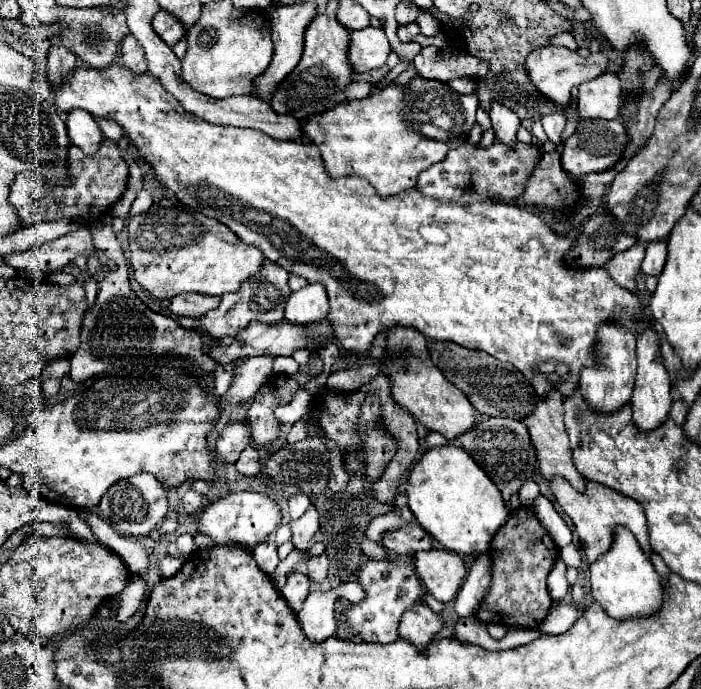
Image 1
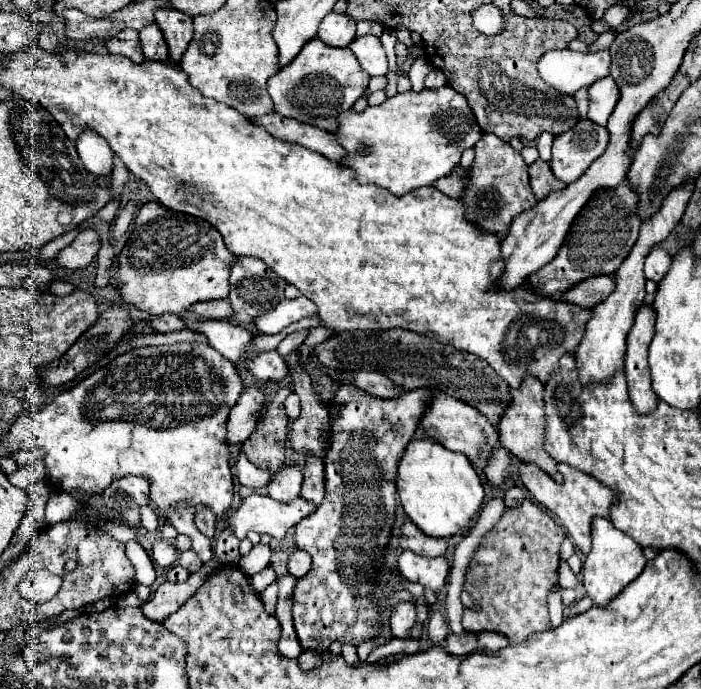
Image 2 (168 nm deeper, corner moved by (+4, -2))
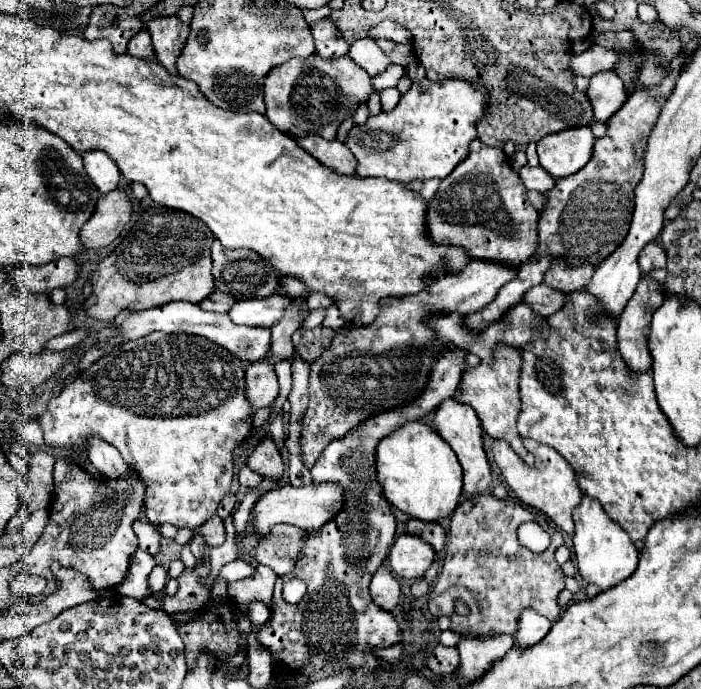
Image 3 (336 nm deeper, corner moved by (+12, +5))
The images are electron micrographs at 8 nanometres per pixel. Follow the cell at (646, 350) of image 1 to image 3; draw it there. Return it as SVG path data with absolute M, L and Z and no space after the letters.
M648 274L642 276L644 280L638 282L638 288L634 292L634 296L628 300L624 312L620 314L618 318L618 350L630 370L630 376L636 378L644 372L650 372L650 364L652 364L652 356L650 356L650 350L648 350L648 332L650 332L650 320L652 320L652 314L654 310L662 304L664 300L664 290L658 282L654 280L646 280L650 278Z

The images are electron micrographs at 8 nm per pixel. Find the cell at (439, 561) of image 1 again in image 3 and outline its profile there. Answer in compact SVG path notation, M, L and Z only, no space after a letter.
M400 536L388 554L392 570L402 578L422 578L434 562L434 548L418 536Z

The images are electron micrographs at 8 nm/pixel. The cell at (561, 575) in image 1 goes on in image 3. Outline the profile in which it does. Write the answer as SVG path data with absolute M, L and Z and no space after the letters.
M526 609L519 618L518 634L514 636L514 640L522 648L532 646L532 644L540 642L548 634L550 628L552 628L552 622L548 618L532 609Z

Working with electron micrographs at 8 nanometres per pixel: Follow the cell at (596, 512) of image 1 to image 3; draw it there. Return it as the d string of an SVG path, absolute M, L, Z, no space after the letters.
M524 440L524 446L528 452L534 454L536 464L528 466L516 452L510 448L508 442L494 442L492 452L494 452L494 462L500 468L502 476L506 478L508 486L514 490L516 498L522 500L524 504L534 506L536 510L542 510L548 514L548 518L568 536L574 536L574 520L572 520L572 510L582 502L584 492L578 486L578 476L574 474L574 468L550 446L534 442L534 440Z

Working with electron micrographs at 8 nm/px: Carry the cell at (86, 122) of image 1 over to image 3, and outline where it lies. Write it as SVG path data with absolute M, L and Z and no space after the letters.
M86 152L82 160L88 176L100 192L106 194L118 186L120 170L116 168L116 164L112 164L112 158L106 152Z

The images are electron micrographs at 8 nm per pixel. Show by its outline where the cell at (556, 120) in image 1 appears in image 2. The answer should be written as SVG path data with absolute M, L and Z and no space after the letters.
M540 135L540 137L538 137L538 143L536 143L536 149L540 151L540 159L546 161L546 163L550 161L552 141L554 141L554 135Z

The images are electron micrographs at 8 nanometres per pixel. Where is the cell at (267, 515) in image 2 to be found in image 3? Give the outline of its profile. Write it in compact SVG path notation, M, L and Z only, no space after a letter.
M290 484L278 486L278 488L266 492L254 504L252 528L258 538L268 536L270 530L274 528L274 524L280 524L280 522L294 524L298 528L320 528L324 522L328 522L336 516L340 506L342 506L342 490L338 484L320 484L320 486L308 484L308 486L300 486L300 488L294 488Z

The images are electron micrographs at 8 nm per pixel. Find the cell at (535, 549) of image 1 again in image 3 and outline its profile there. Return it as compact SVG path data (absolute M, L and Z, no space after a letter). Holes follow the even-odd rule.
M476 494L464 500L450 518L446 558L442 574L430 590L430 614L450 616L450 630L462 636L492 636L492 634L516 634L518 618L526 608L536 610L548 620L560 616L556 602L564 588L564 574L554 560L554 550L564 544L564 536L558 530L550 530L552 544L544 552L532 552L518 542L518 522L538 520L540 514L520 504L516 498L498 500L492 494ZM454 586L464 586L474 594L478 610L466 616L454 614Z

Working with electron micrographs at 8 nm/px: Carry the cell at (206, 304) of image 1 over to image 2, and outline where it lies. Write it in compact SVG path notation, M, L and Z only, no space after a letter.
M216 299L216 301L204 301L204 303L194 303L192 313L204 319L230 319L232 317L232 307L230 299Z

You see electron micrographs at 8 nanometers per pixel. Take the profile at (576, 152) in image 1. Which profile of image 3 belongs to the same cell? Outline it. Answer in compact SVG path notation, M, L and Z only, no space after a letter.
M590 126L568 128L558 134L548 134L538 142L540 166L554 178L576 174L592 156L596 136Z

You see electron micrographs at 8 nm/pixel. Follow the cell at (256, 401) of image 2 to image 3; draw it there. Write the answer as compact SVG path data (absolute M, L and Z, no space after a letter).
M254 362L246 368L246 400L252 412L270 406L278 396L278 380L272 364Z

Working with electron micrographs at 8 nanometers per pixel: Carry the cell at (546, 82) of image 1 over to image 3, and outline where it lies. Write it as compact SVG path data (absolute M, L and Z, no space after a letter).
M592 44L588 50L582 54L572 56L570 60L570 70L576 76L594 76L604 70L614 70L614 64L618 62L618 54L612 48L604 48L598 44Z

